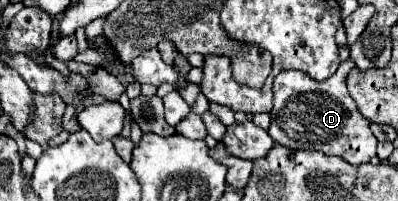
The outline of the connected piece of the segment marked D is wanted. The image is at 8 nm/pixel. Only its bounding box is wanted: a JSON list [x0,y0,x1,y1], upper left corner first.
[268,60,376,164]

